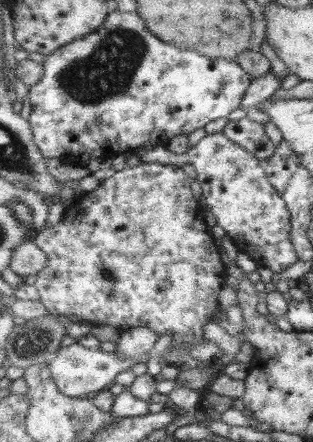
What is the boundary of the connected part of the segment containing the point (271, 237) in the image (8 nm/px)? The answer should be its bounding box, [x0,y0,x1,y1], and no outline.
[135,133,296,273]

